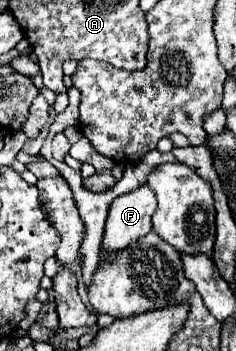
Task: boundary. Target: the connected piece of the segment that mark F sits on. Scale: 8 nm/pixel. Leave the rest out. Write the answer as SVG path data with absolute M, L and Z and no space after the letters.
M148 184L118 196L110 204L106 220L104 240L100 246L100 258L106 260L110 254L124 250L130 242L146 236L152 228L152 214L156 212L156 196Z

